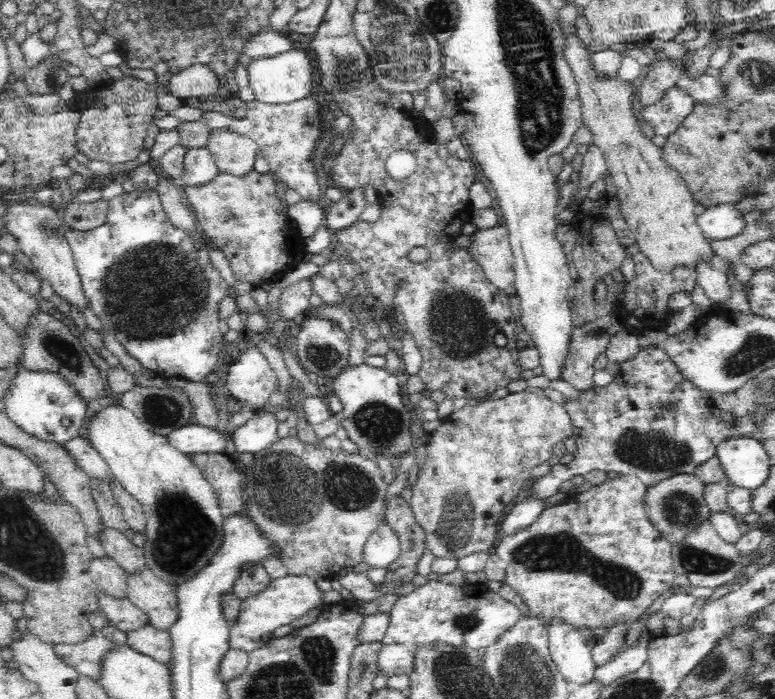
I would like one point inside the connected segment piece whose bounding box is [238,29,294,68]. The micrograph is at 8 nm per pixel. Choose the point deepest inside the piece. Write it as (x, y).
(267, 43)

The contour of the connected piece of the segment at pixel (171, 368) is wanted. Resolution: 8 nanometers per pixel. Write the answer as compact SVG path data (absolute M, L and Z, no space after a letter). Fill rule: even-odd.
M157 190L123 191L109 201L106 222L102 226L85 232L70 230L66 237L84 296L102 320L103 329L113 334L130 356L165 380L200 382L212 370L217 370L225 339L219 331L218 306L227 295L228 286L212 265L210 248L196 248L190 235L170 223Z

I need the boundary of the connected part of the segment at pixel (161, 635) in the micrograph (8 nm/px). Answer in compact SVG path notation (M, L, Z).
M148 624L126 631L126 634L127 644L143 655L164 664L173 656L169 629L159 629Z

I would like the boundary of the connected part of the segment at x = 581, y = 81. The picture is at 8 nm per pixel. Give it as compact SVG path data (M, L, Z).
M572 26L565 28L565 34L565 57L577 80L583 126L592 132L592 143L603 150L607 172L617 186L621 214L634 234L640 253L660 273L688 269L696 274L699 265L709 264L717 253L697 224L696 204L687 184L664 164L661 148L642 133L633 115L631 96L634 83L622 82L616 76L599 80L591 67L590 50L572 32Z

